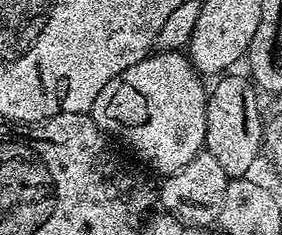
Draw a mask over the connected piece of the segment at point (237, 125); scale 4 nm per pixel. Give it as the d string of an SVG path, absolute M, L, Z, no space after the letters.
M224 74L215 81L216 85L211 85L210 91L207 93L204 101L204 148L214 154L215 161L218 166L222 166L222 170L226 170L229 178L245 177L252 167L256 164L256 155L262 152L262 136L259 131L256 132L248 125L250 113L246 110L246 93L244 93L244 80L240 76L232 76L233 74Z

